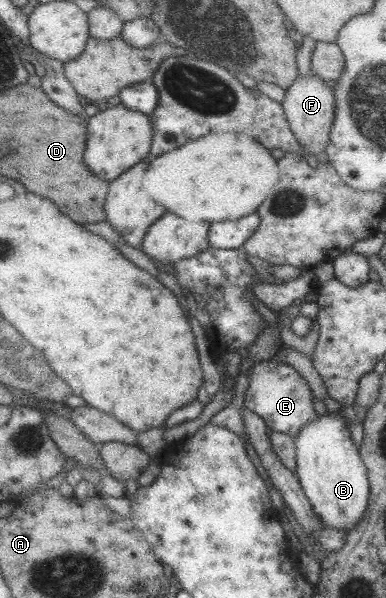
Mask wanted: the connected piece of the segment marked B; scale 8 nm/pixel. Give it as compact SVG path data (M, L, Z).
M340 412L337 414L324 413L318 415L317 421L304 424L294 439L296 452L295 474L298 484L304 492L312 511L319 517L321 524L335 530L349 533L355 528L362 514L366 512L370 488L368 487L367 472L363 461L360 459L358 448L351 441L348 421L343 419Z

